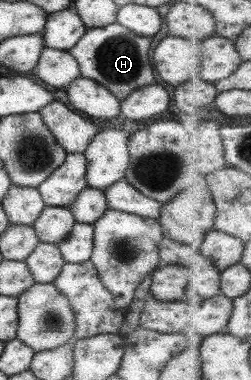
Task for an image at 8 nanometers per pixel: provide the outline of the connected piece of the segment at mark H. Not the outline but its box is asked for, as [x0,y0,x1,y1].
[67,24,157,101]

